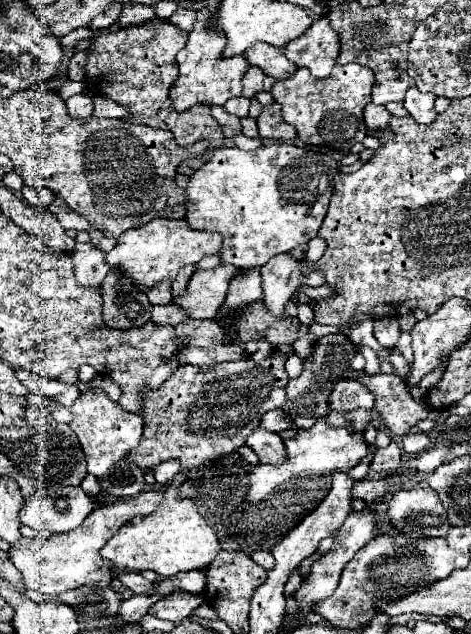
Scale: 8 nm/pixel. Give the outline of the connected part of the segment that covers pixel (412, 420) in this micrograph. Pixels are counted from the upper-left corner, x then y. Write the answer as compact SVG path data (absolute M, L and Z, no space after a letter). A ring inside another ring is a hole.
M378 374L372 376L372 380L366 386L376 396L374 408L396 436L412 432L420 420L428 418L436 422L442 416L440 410L430 410L416 402L414 398L410 398L400 376L396 378L388 374Z

